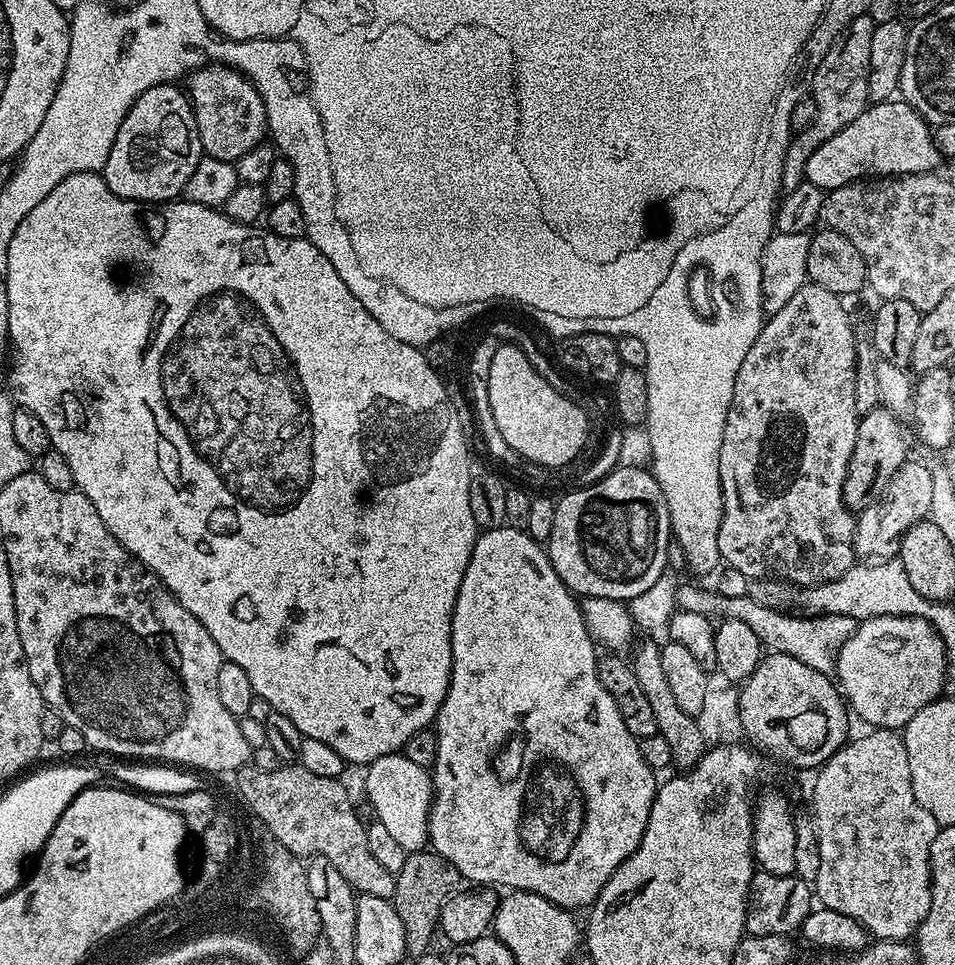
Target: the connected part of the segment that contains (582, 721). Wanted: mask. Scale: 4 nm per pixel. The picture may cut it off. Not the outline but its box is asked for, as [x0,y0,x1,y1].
[428,526,658,910]

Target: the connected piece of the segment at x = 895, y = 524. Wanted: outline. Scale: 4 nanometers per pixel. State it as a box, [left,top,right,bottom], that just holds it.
[852,458,938,558]

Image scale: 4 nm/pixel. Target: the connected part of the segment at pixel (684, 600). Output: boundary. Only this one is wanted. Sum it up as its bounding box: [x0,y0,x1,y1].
[675,583,857,675]

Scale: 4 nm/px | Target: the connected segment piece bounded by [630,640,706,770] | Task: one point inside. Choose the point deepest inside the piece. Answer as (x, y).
(687, 747)

